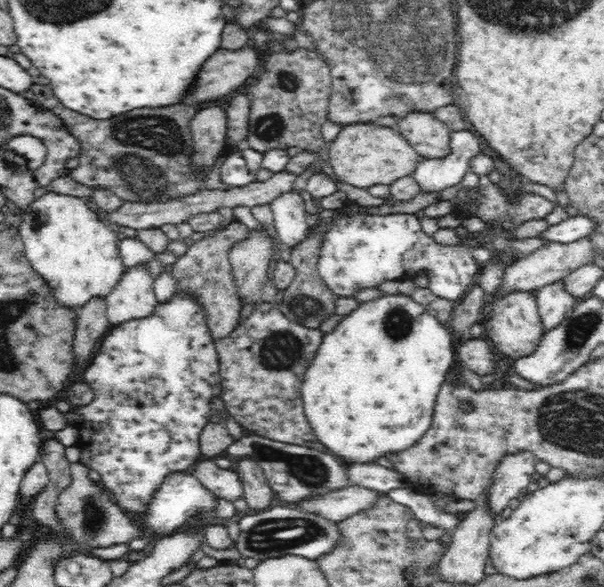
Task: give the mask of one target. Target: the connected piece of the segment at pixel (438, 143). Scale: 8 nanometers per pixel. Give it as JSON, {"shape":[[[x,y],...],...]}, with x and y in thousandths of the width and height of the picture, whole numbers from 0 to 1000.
{"shape":[[[682,191],[682,194],[674,194],[657,208],[654,218],[680,244],[690,262],[704,266],[705,271],[735,269],[747,259],[743,237],[747,237],[748,221],[714,193]]]}

